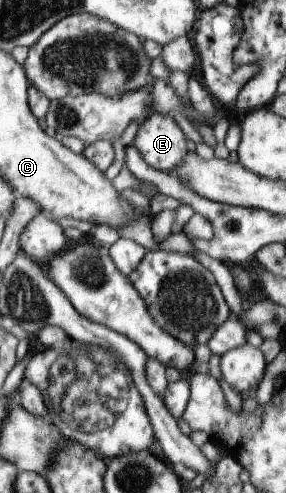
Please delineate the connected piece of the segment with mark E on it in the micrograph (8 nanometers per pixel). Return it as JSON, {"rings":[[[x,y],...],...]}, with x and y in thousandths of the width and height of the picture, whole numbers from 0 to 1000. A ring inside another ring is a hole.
{"rings":[[[538,229],[490,245],[465,290],[517,335],[587,351],[657,314],[654,284],[601,235]]]}

